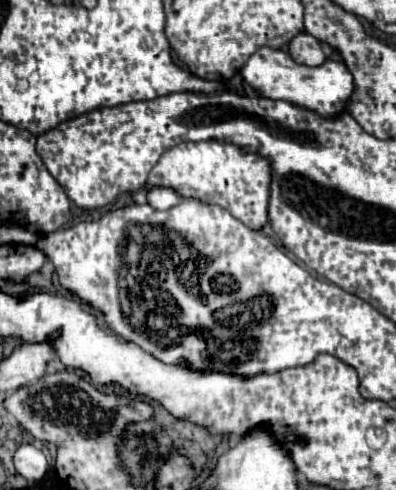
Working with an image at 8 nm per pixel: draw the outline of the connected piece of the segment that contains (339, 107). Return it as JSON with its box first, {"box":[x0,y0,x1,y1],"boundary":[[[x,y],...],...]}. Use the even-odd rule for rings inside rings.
{"box":[240,46,354,118],"boundary":[[[268,46],[258,48],[250,56],[246,66],[240,70],[240,74],[260,96],[270,100],[294,102],[294,106],[314,110],[316,114],[322,114],[322,118],[334,118],[334,114],[346,112],[346,106],[354,92],[354,78],[344,62],[326,60],[316,68],[308,68],[308,66],[296,64],[290,58],[290,54],[268,48]]]}

